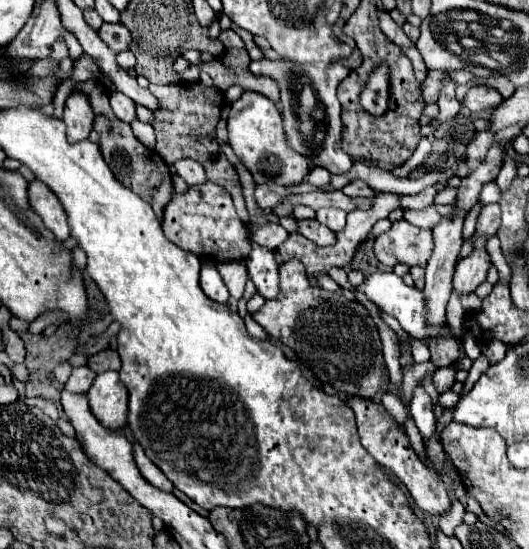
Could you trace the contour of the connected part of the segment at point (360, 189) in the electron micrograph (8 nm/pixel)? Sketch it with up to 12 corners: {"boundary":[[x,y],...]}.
{"boundary":[[352,181],[342,189],[350,197],[374,197],[364,181]]}

